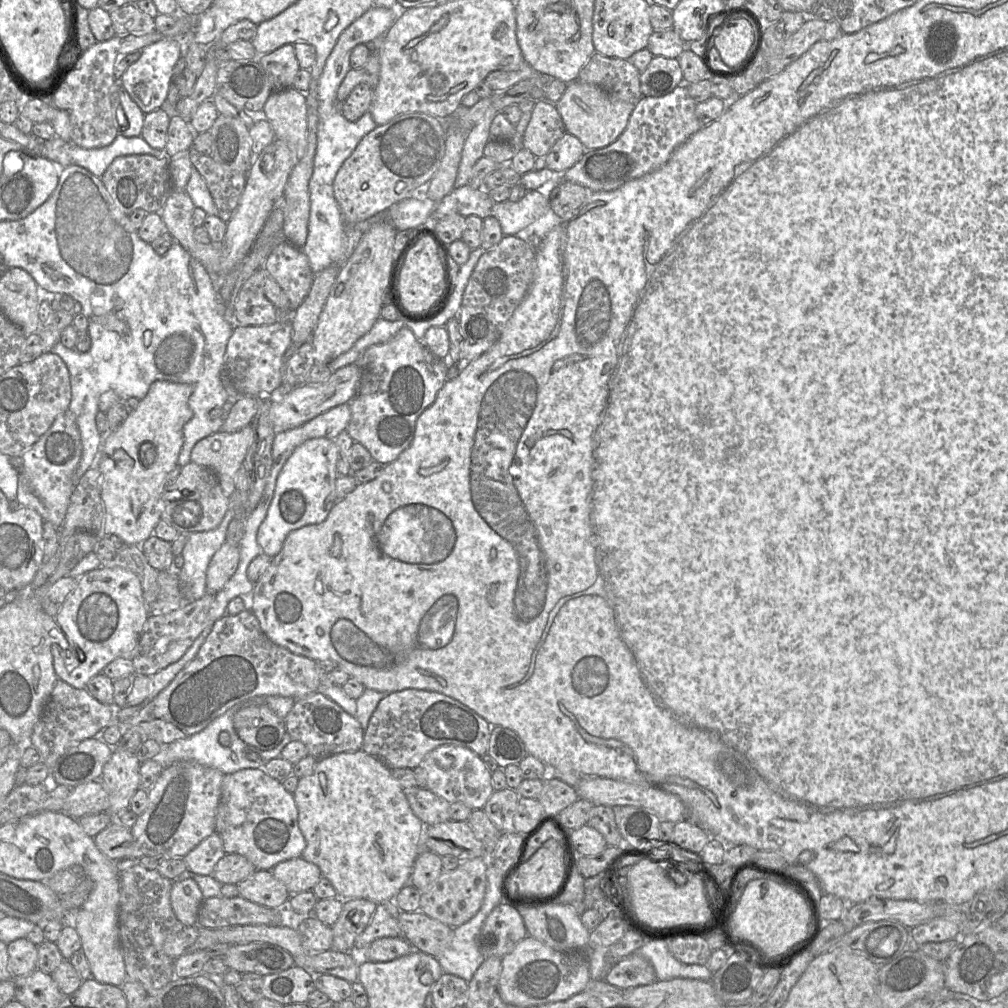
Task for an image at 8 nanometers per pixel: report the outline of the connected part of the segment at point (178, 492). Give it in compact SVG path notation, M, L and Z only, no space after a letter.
M194 462L182 468L174 484L164 491L161 501L161 520L179 533L214 529L223 520L230 502L229 497L223 493L216 474L211 469Z

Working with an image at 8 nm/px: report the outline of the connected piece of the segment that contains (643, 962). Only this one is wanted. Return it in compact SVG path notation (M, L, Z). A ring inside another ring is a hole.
M631 954L616 962L604 976L615 987L627 989L651 984L657 980L654 967L644 957Z

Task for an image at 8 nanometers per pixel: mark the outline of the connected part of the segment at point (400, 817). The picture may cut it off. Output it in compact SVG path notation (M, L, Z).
M363 750L354 752L343 752L318 760L313 773L299 778L299 782L293 797L298 809L298 825L305 840L306 847L301 857L306 861L314 863L319 867L322 877L327 878L337 892L337 897L345 900L362 898L376 902L377 904L394 900L396 894L409 884L410 875L413 869L415 859L421 852L421 840L425 825L413 813L405 795L405 790L392 776L391 770L379 759L369 755Z

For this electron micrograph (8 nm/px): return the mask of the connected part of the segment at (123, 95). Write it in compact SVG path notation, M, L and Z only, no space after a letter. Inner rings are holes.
M116 79L112 85L111 103L119 134L126 137L140 136L145 113L131 99L119 80Z

